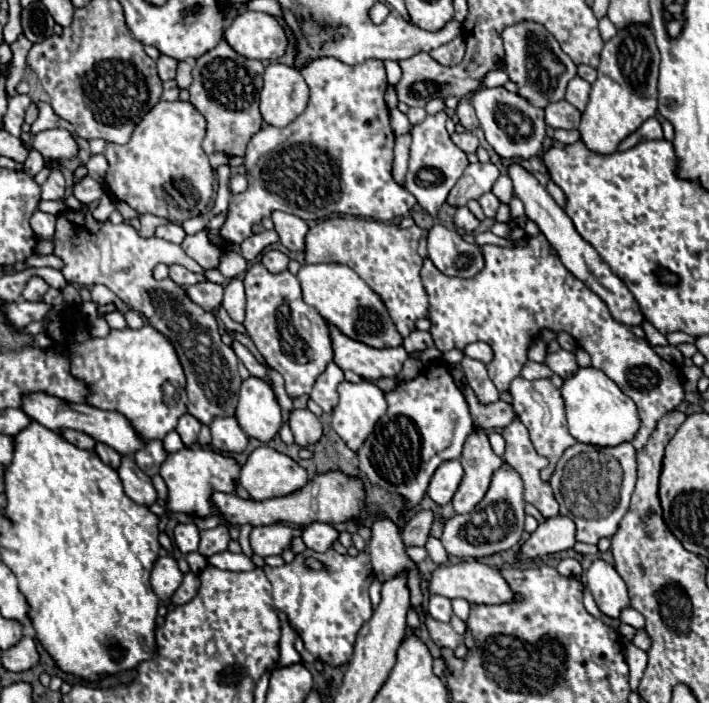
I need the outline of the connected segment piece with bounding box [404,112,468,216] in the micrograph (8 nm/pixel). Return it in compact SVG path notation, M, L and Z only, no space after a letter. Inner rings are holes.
M438 112L438 114L432 114L432 116L426 116L424 122L416 124L412 128L412 146L410 146L410 164L408 164L408 172L406 172L406 190L410 190L414 194L414 198L418 200L418 204L432 216L436 216L436 212L444 206L450 190L454 188L454 184L458 182L458 178L462 176L464 168L468 166L468 158L462 150L458 150L458 146L452 144L446 128L444 128L444 122L446 122L446 112ZM420 170L434 170L438 174L434 174L432 178L432 184L428 186L422 186L418 182L420 178Z

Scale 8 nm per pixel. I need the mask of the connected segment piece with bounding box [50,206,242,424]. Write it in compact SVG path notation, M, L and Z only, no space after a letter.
M88 206L58 214L56 232L50 242L54 244L54 256L64 262L62 274L68 284L104 284L130 310L140 312L154 330L158 330L172 342L186 374L186 406L192 416L196 416L202 424L210 424L216 416L234 414L242 378L238 374L238 358L234 350L220 338L214 312L202 310L202 306L190 302L190 298L186 298L186 290L174 280L156 280L152 276L152 268L146 268L148 260L172 264L188 258L178 244L170 244L156 236L142 238L138 230L128 222L98 222Z

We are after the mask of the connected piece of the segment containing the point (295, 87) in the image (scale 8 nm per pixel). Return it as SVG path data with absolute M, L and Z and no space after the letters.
M280 62L268 64L260 94L260 112L264 122L284 128L304 112L306 104L308 86L300 72Z

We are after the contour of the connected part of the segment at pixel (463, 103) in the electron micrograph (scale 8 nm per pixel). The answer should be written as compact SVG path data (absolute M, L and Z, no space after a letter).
M466 98L460 100L456 112L458 112L458 116L460 116L460 124L462 124L466 130L476 130L476 128L480 128L480 122L478 122L478 118L476 118L476 114L474 114L474 108L470 106L470 102L468 102Z

